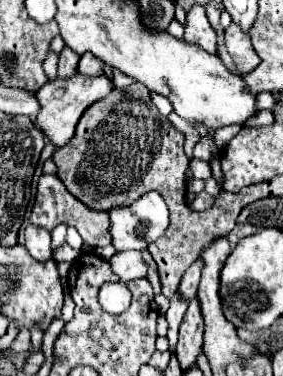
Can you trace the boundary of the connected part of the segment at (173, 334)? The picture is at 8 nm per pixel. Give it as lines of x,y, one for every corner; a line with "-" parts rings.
177,294
171,298
171,308
167,310
167,322
169,322
169,332
167,332
167,340
169,340
169,352
173,354
175,352
175,344
177,344
177,330
179,330
179,324
185,316
185,310
187,310
187,304
181,304
181,300
177,300

